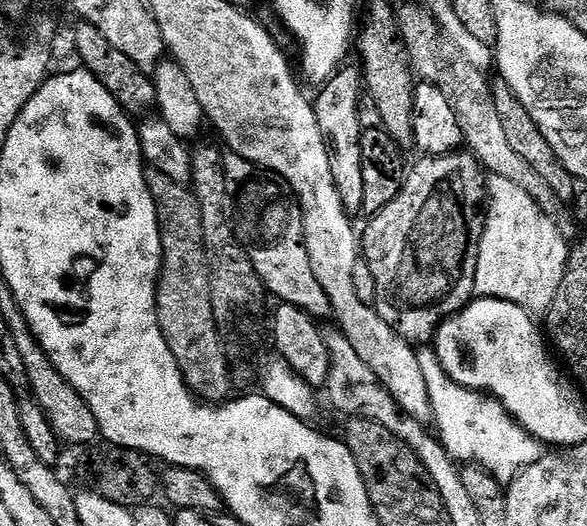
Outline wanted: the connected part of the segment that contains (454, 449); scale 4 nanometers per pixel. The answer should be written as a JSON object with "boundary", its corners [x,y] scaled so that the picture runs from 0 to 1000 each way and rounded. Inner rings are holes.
{"boundary":[[[716,669],[714,696],[717,713],[724,717],[724,736],[731,743],[734,793],[741,800],[738,816],[744,837],[777,880],[813,882],[833,895],[840,911],[852,918],[869,918],[888,894],[925,869],[925,840],[894,821],[860,772],[842,755],[821,743],[794,740],[777,724],[765,722],[739,669]]]}

